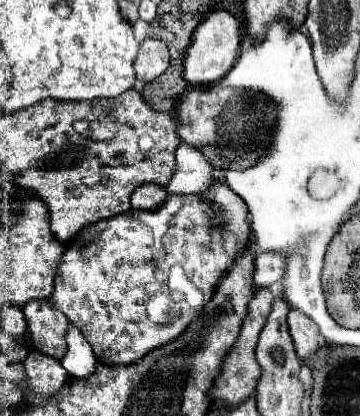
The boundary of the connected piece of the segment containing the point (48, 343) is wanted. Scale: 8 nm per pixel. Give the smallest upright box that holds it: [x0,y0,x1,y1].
[25,299,69,359]

